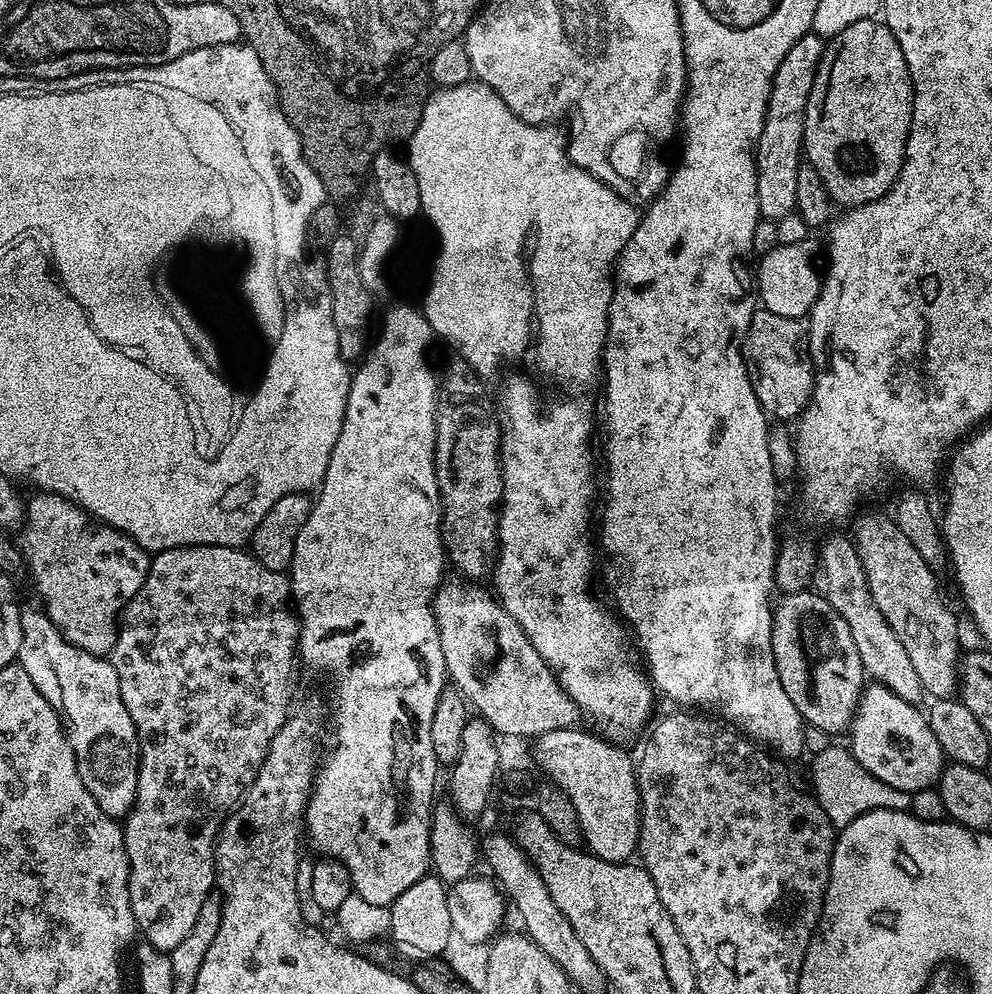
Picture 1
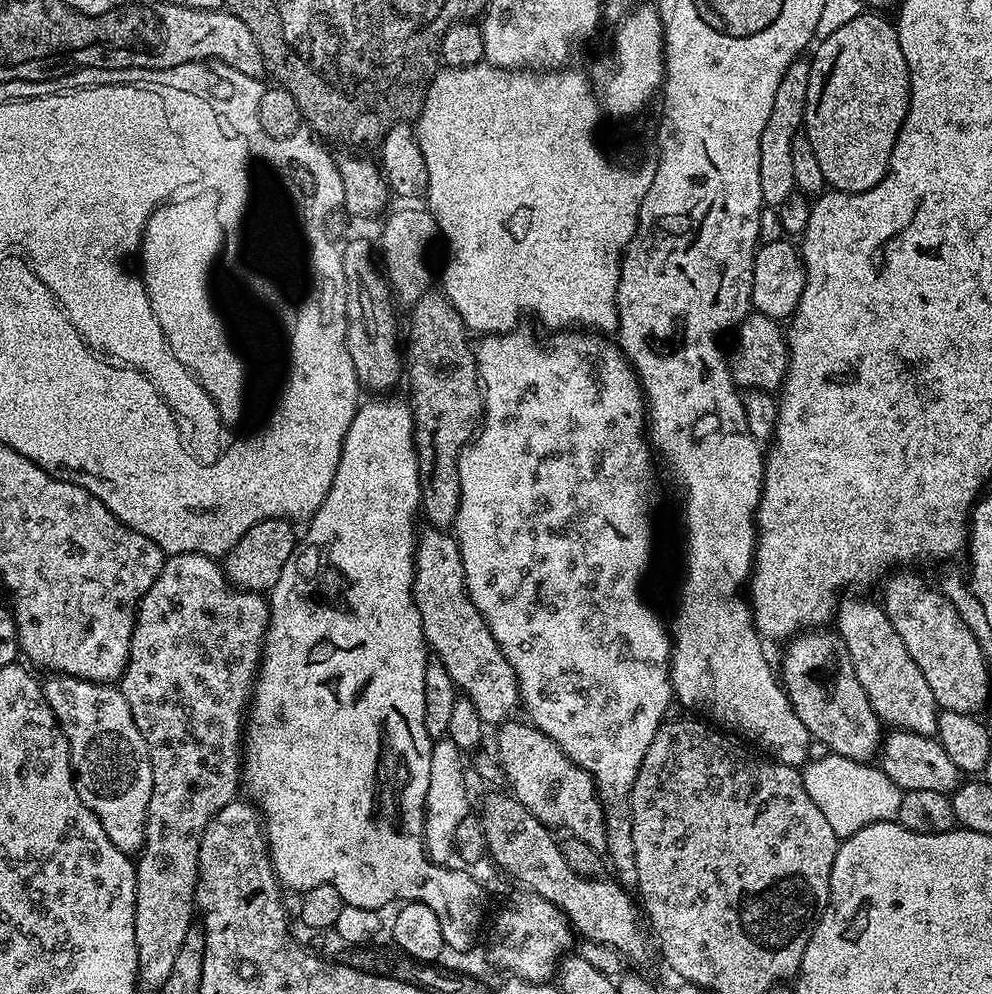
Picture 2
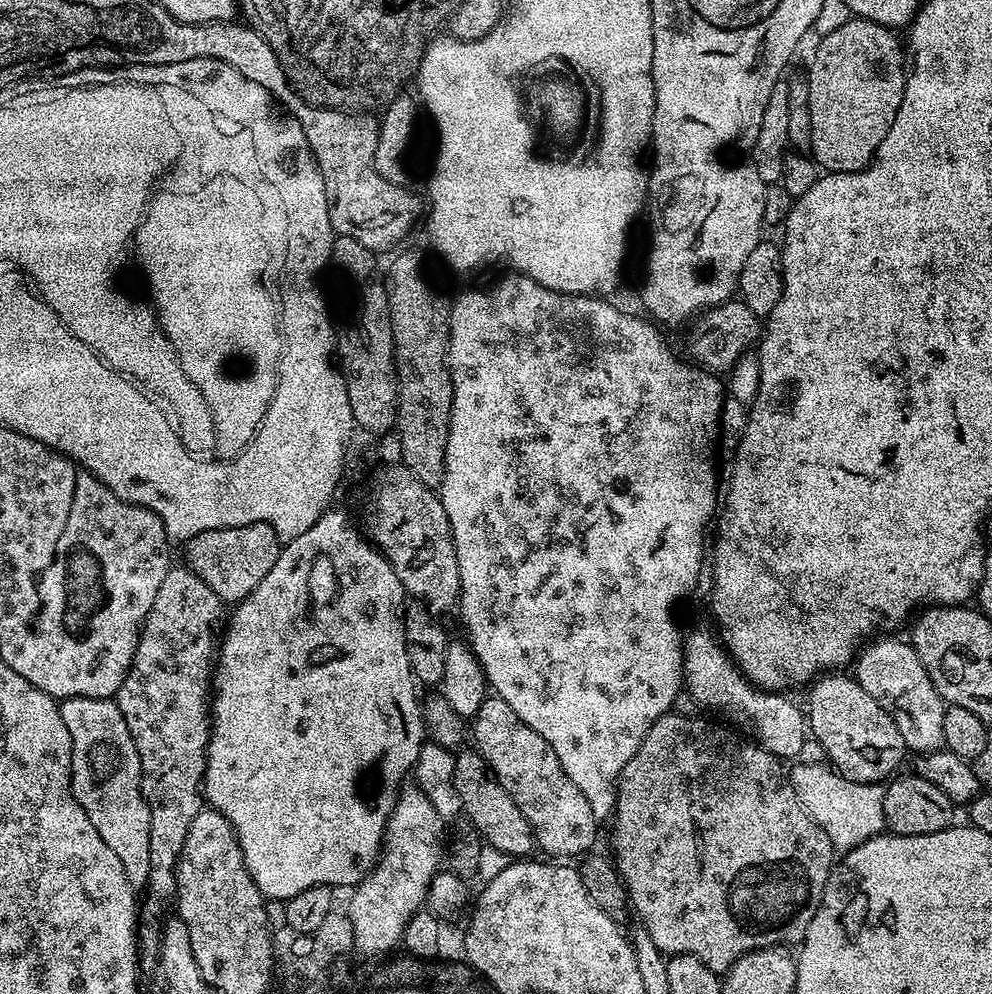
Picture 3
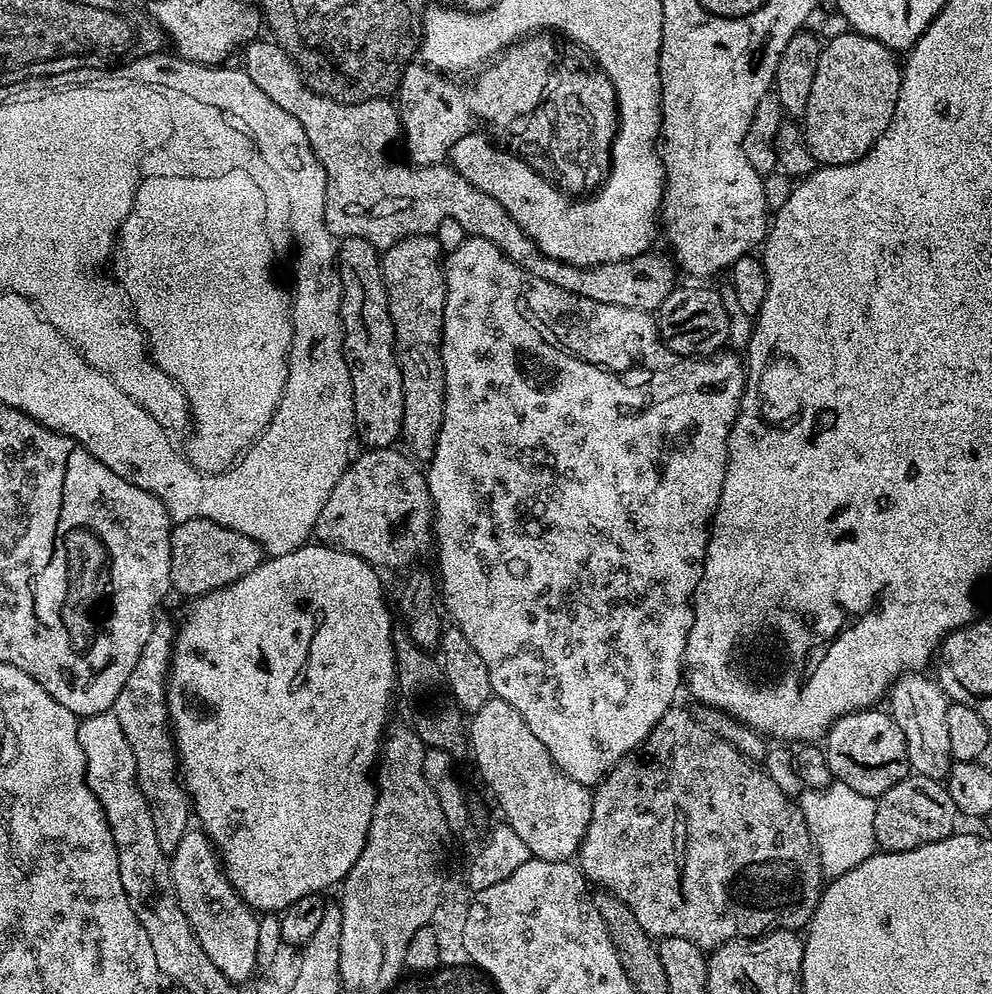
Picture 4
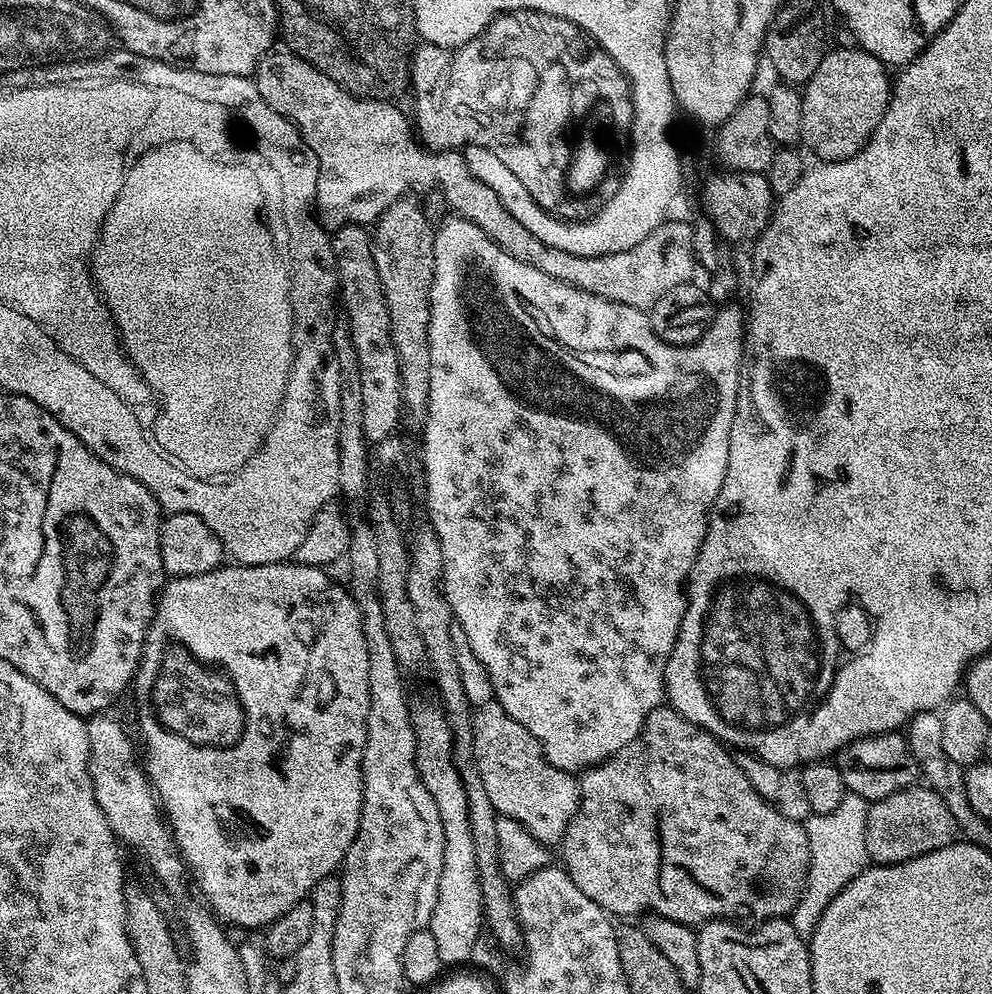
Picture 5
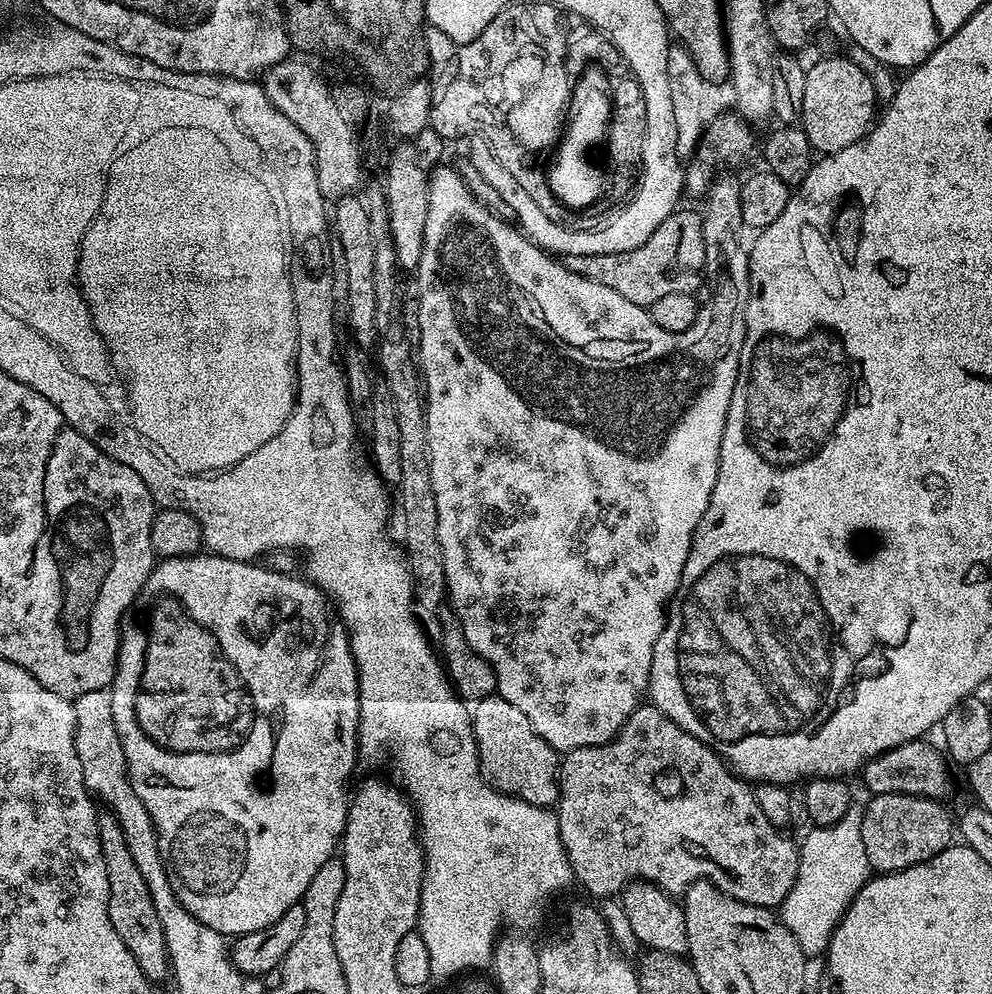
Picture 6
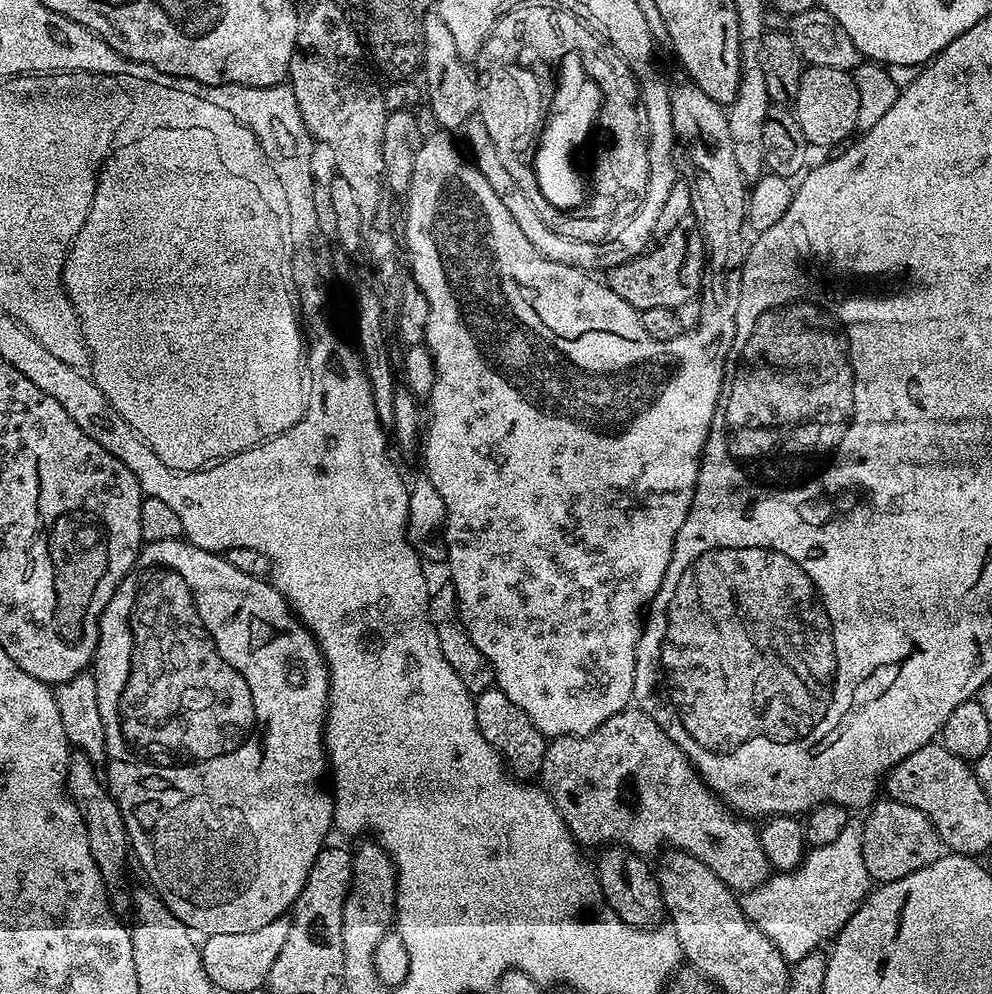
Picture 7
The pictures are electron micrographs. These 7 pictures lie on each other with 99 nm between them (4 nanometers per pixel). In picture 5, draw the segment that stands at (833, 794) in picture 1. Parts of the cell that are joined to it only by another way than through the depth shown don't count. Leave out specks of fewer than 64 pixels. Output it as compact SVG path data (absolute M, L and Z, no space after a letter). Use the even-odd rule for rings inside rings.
M848 792L830 814L812 814L809 815L809 820L803 821L806 838L812 847L812 857L804 896L790 917L799 936L811 937L826 906L830 906L832 899L869 867L870 861L866 850L866 818L869 803L866 798Z

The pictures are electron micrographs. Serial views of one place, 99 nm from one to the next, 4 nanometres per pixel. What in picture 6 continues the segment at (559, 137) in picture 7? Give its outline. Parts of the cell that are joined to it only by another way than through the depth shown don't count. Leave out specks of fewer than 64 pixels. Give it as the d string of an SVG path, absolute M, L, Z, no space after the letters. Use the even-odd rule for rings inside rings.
M599 65L585 67L572 88L571 102L556 156L547 169L548 188L559 203L568 210L586 210L606 188L606 176L592 162L590 152L605 141L612 119L612 91L607 71Z

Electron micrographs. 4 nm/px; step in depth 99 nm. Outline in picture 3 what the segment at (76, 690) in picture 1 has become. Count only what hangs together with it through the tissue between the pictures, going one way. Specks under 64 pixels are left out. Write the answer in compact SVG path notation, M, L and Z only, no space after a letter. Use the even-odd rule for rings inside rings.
M75 696L59 701L59 706L62 722L66 722L66 730L70 730L74 798L82 810L86 810L86 818L90 818L90 826L98 830L102 842L106 842L106 846L118 854L118 862L122 862L122 870L126 870L126 878L130 883L134 886L147 885L150 878L150 806L140 789L138 746L134 746L130 726L126 726L126 718L122 718L122 710L115 699Z

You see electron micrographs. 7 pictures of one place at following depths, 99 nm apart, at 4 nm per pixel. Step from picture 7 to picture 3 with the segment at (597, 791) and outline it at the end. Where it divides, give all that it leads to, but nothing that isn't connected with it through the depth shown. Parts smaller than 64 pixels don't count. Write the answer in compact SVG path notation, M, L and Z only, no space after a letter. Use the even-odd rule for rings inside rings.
M675 714L658 718L658 722L650 726L650 734L646 734L642 746L638 746L634 758L630 758L622 770L620 782L616 785L616 811L611 821L612 836L616 839L616 871L624 881L624 889L628 891L631 909L640 915L639 923L650 934L650 938L654 938L654 946L669 957L698 958L711 972L717 974L727 972L732 963L747 952L757 952L759 948L799 945L810 926L810 918L814 918L822 902L822 890L826 890L834 863L830 838L826 838L810 814L806 814L802 802L798 802L798 794L794 794L788 772L780 765L783 763L764 748L743 739L735 740L731 736L733 733L728 732L703 724L700 718Z

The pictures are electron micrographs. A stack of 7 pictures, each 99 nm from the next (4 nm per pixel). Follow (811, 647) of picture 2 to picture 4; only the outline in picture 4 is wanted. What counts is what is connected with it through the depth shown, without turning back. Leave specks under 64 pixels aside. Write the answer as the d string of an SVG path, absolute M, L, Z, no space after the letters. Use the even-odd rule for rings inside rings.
M873 706L838 718L829 728L823 745L833 777L839 783L858 790L858 794L873 798L879 798L886 790L890 790L890 786L902 782L902 778L910 774L902 726L898 726L898 722L894 722L887 711L880 710Z

